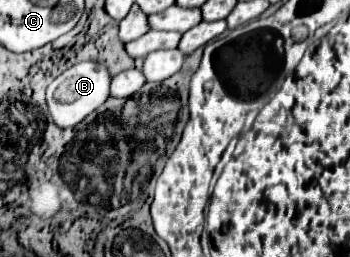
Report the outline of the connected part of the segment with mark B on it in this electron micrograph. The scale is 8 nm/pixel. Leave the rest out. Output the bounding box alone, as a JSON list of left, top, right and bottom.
[47,61,113,129]

